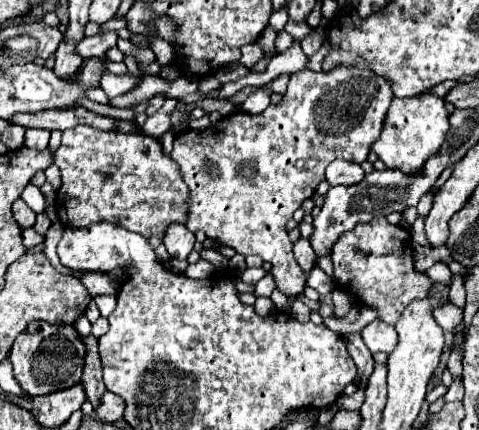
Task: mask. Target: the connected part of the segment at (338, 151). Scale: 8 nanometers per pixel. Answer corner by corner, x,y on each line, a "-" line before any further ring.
334,68
330,72
310,72
310,70
302,70
302,72
296,72
290,76
290,84
288,84
288,90
286,94
282,96
282,100
278,104
270,104
262,114
248,114
244,110
236,110
228,116
224,116
218,124
212,124
208,126
206,130
184,130
180,134
176,134
174,138
174,150
172,150
172,160
180,166
180,172
182,172
182,178
184,182
188,184
190,188
190,218
186,222
186,228
190,232
196,232
196,230
202,230
206,232
208,238
214,238
218,240
220,244
226,244
230,248
234,248
236,252
248,256
248,254
258,254
262,256
262,260
270,262
272,264
272,276
276,280
276,286
278,290
282,290
286,296
298,296
302,290
304,290
304,274
302,274
302,268
298,266
298,262
294,260
294,254
292,254
292,240
288,238
288,232
286,232
286,222
292,218
292,214
300,208
300,204
306,200
306,198
312,198
316,186
324,180
324,170
326,166
336,160
336,158
346,158
350,162
356,162
356,164
362,164
370,152
370,146
374,144
374,140
378,140
380,132
382,132
382,120
386,118
386,112
390,108
390,100
394,98
394,94
390,92
390,84
386,84
386,80
382,80
380,76
374,76
374,72
370,70
364,70
364,68

